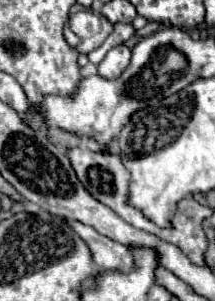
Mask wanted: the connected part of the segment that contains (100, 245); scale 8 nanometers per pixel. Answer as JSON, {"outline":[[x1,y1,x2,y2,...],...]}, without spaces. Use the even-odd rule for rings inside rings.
{"outline":[[69,221,69,227,87,243,87,247,93,255,93,263,99,269,129,271,133,267,133,257,125,245,97,233,93,227,87,227,79,221]]}

